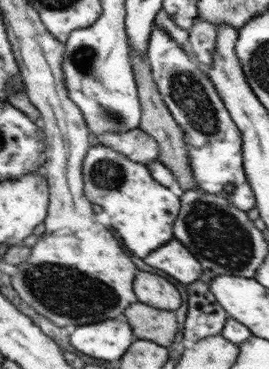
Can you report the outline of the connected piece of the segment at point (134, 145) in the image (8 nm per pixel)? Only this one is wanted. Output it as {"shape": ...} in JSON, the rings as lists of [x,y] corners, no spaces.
{"shape":[[[139,127],[124,133],[110,131],[92,137],[92,145],[102,144],[132,161],[147,165],[159,159],[158,142]]]}

